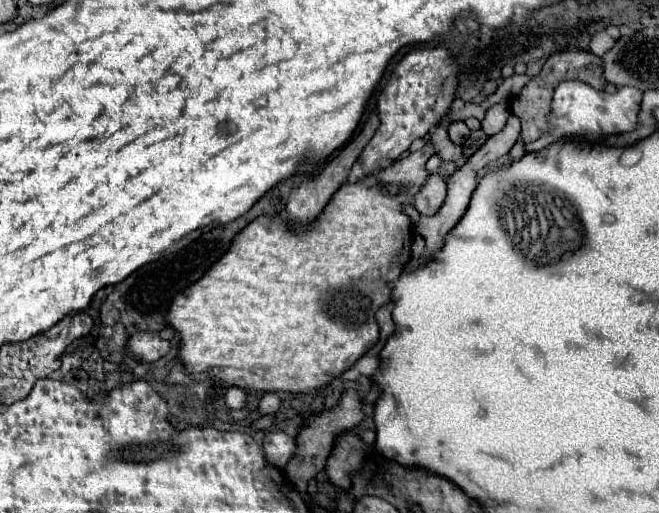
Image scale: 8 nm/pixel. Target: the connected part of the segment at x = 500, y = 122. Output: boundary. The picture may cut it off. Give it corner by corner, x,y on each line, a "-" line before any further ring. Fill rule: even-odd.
493,104
493,106
485,112
483,132
485,132
487,136
497,134
497,132
505,126
505,122
507,122
509,116
511,116
511,110
509,110
507,104

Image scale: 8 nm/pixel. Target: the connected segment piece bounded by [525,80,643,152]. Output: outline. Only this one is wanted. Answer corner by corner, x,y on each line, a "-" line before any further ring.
561,82
555,90
553,102
551,102
551,112
547,116
547,132
535,140
531,146
525,146
527,152
539,152
547,148
549,144
563,140
563,138
585,138
589,142
599,140
601,136
609,134
621,134
621,132
631,132
637,128
637,114
641,108
641,90
635,90
633,86
619,88
613,94
595,90
583,82

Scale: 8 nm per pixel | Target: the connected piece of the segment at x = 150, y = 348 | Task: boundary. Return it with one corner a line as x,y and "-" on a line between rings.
135,332
129,340
129,350
141,362
155,362
171,350
171,342
163,340
157,332

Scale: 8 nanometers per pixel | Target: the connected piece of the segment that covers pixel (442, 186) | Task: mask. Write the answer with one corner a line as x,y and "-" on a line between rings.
431,174
427,186
423,186
423,192
415,196
415,208
423,216
433,216
443,206
445,198
447,198
447,184
443,180
443,174

